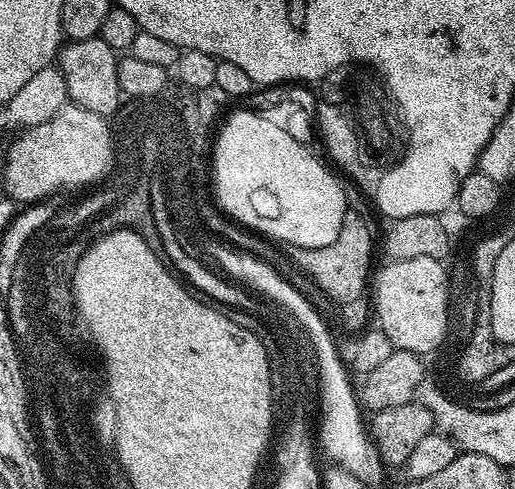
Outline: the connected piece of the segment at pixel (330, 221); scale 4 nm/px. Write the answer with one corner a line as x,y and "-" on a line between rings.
241,110
226,120
221,135
218,133
215,138
215,143
221,148
217,150
215,175
217,190
221,190
221,210
234,223
245,228
250,226
251,229
266,234
266,239
280,236
293,248
323,248
331,244
335,236
339,236
339,228
343,224
347,209
345,190
341,187
340,180
303,143
296,142
292,136
290,131
263,120
262,116
253,110

